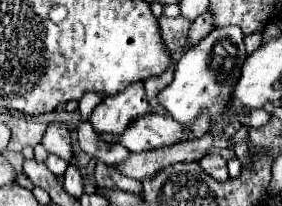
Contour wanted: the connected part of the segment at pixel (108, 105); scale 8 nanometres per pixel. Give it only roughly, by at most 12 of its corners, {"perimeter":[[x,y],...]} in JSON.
{"perimeter":[[138,82],[96,106],[90,124],[100,134],[120,136],[148,112]]}

